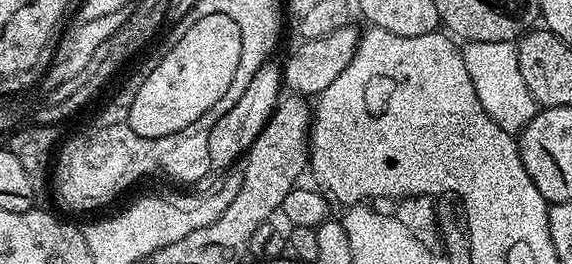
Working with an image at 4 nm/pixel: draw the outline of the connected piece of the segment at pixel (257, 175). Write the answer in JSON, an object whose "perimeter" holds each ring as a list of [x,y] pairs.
{"perimeter":[[[287,96],[275,107],[265,128],[253,140],[241,166],[241,179],[231,199],[247,210],[247,234],[253,236],[261,224],[278,211],[285,196],[297,186],[298,180],[309,166],[309,131],[313,121],[313,110],[299,96]]]}

